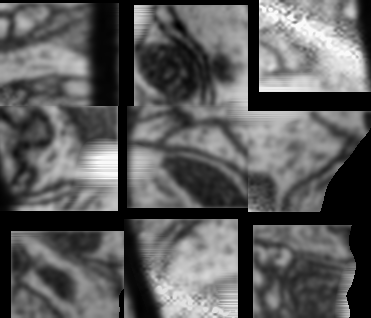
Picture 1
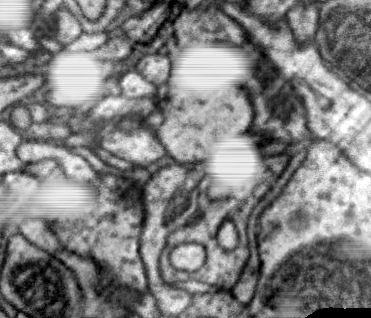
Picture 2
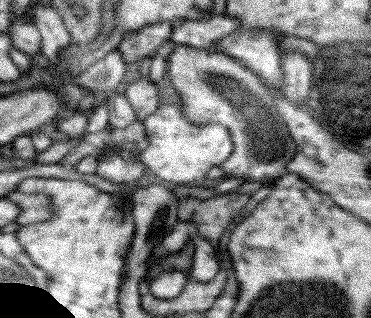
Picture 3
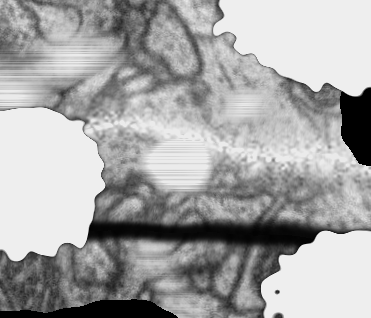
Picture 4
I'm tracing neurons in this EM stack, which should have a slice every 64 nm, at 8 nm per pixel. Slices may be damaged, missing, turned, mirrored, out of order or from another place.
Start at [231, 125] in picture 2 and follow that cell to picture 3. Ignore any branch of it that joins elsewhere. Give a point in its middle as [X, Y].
[182, 153]

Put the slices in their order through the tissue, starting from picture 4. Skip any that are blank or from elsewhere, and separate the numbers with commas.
4, 2, 3, 1

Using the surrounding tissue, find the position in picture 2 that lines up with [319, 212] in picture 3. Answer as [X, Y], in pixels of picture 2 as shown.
[347, 181]

